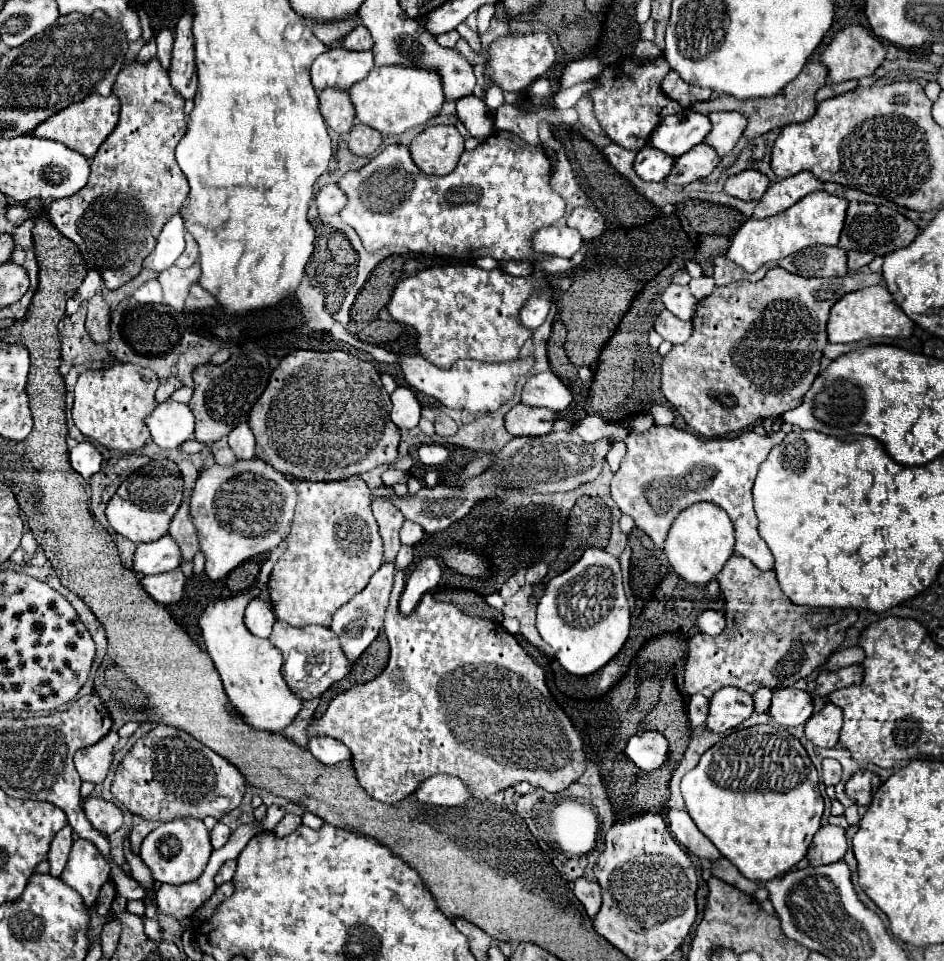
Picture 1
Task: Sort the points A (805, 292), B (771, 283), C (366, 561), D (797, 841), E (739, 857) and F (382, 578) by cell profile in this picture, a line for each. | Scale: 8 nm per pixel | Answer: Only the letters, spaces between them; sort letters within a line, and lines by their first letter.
A B
C
D E
F

